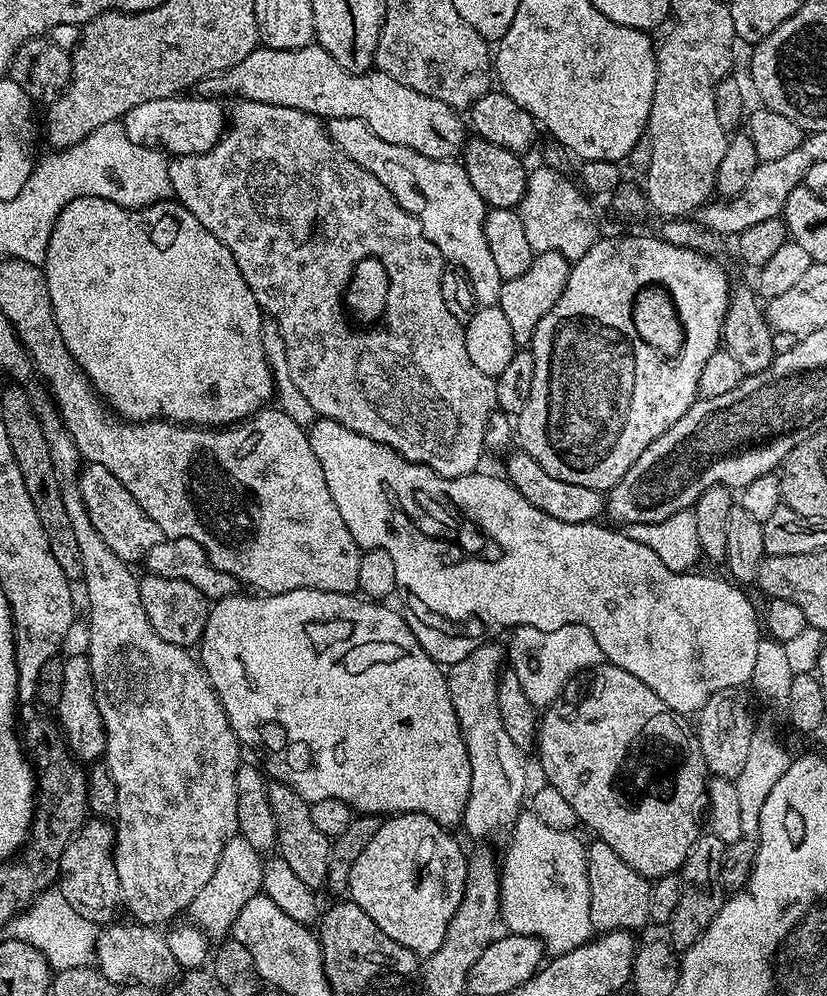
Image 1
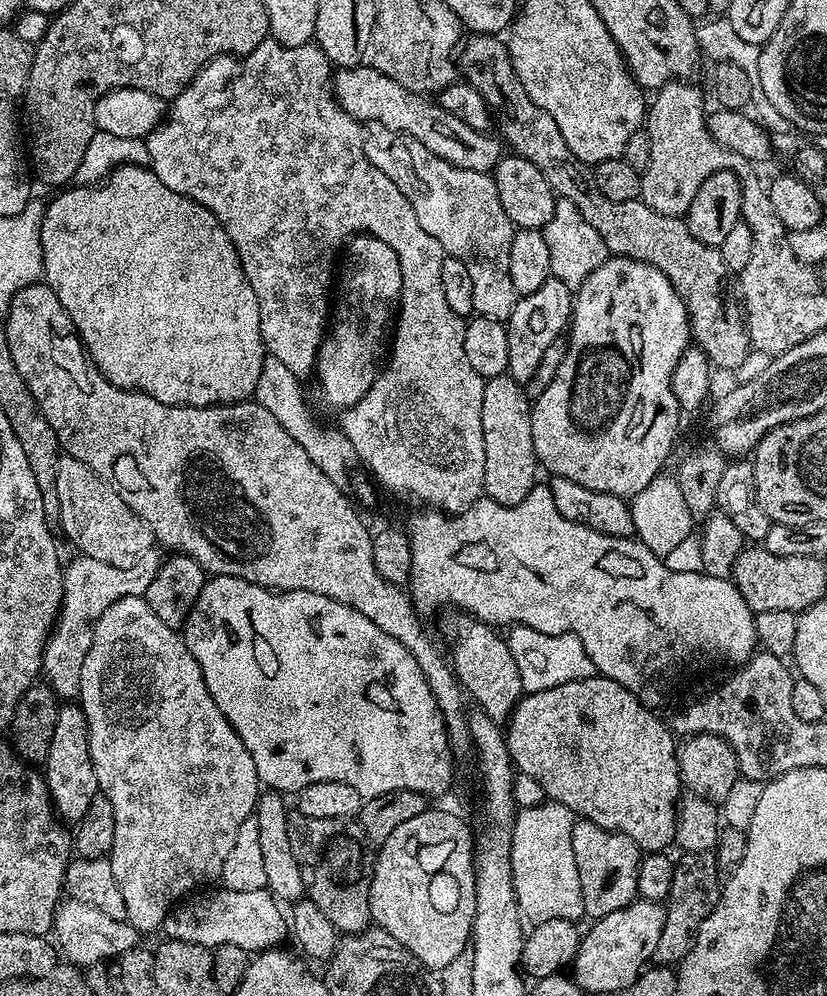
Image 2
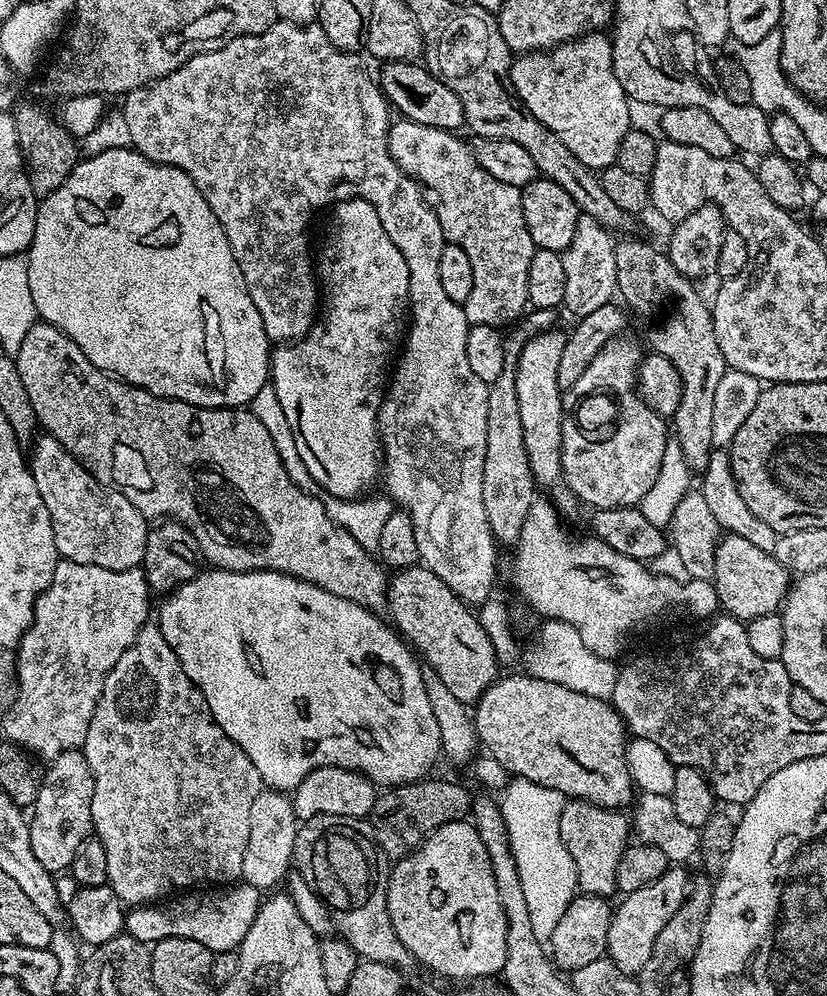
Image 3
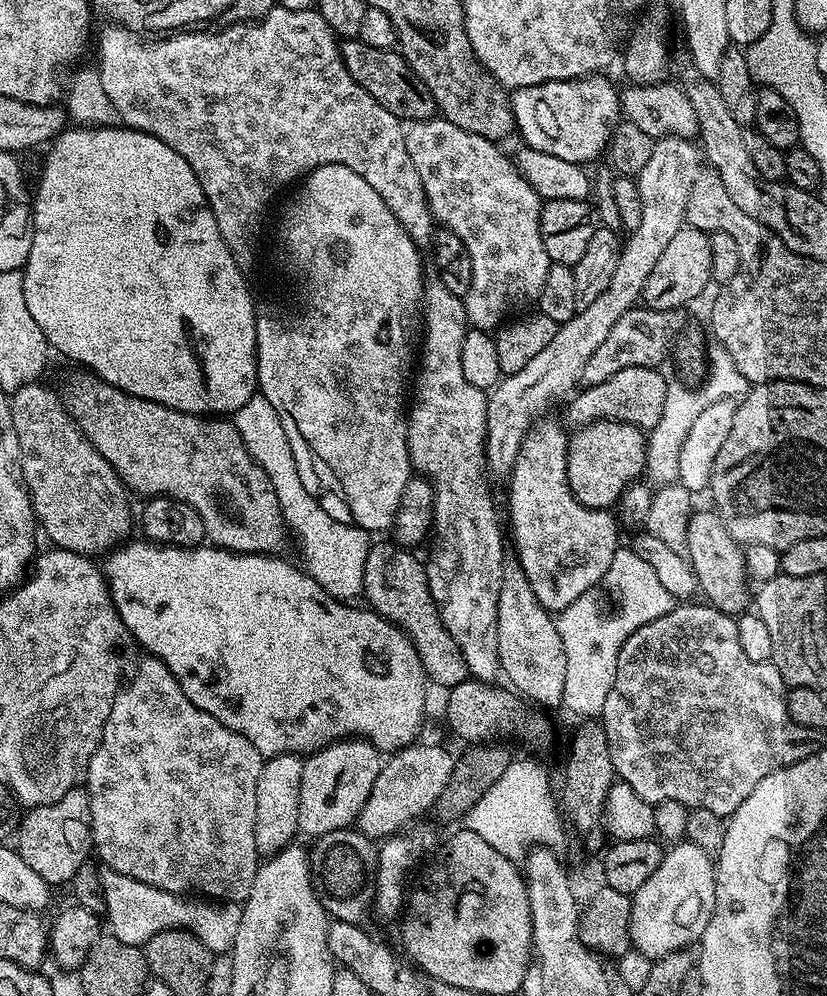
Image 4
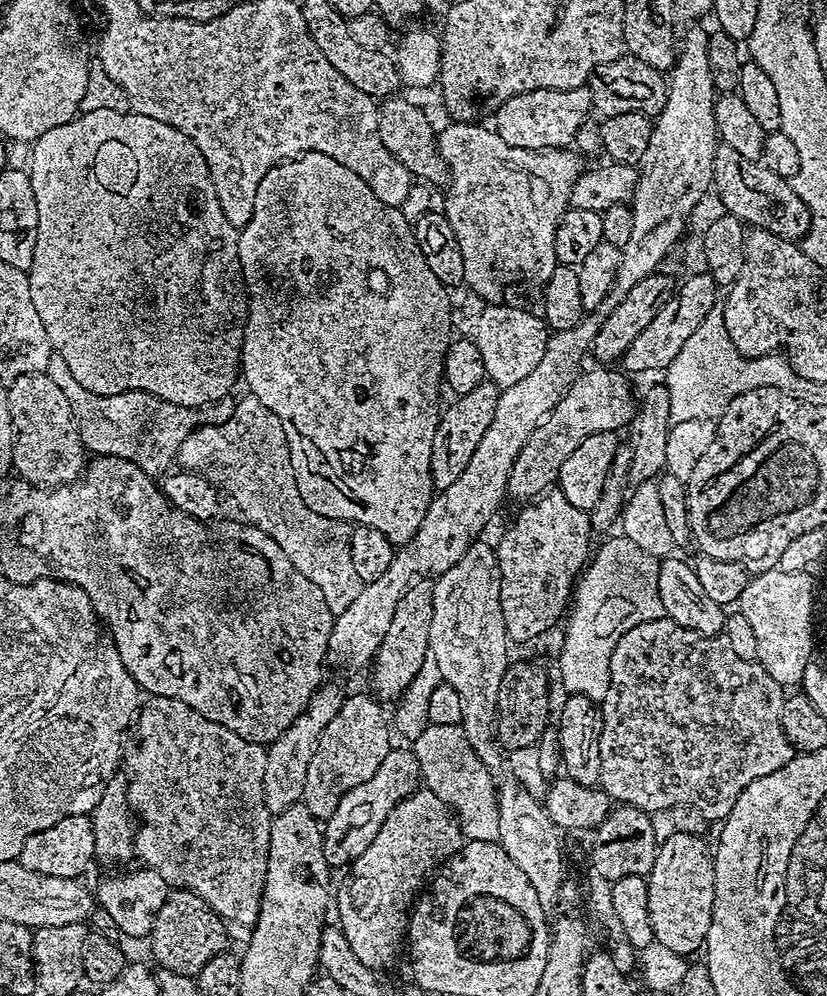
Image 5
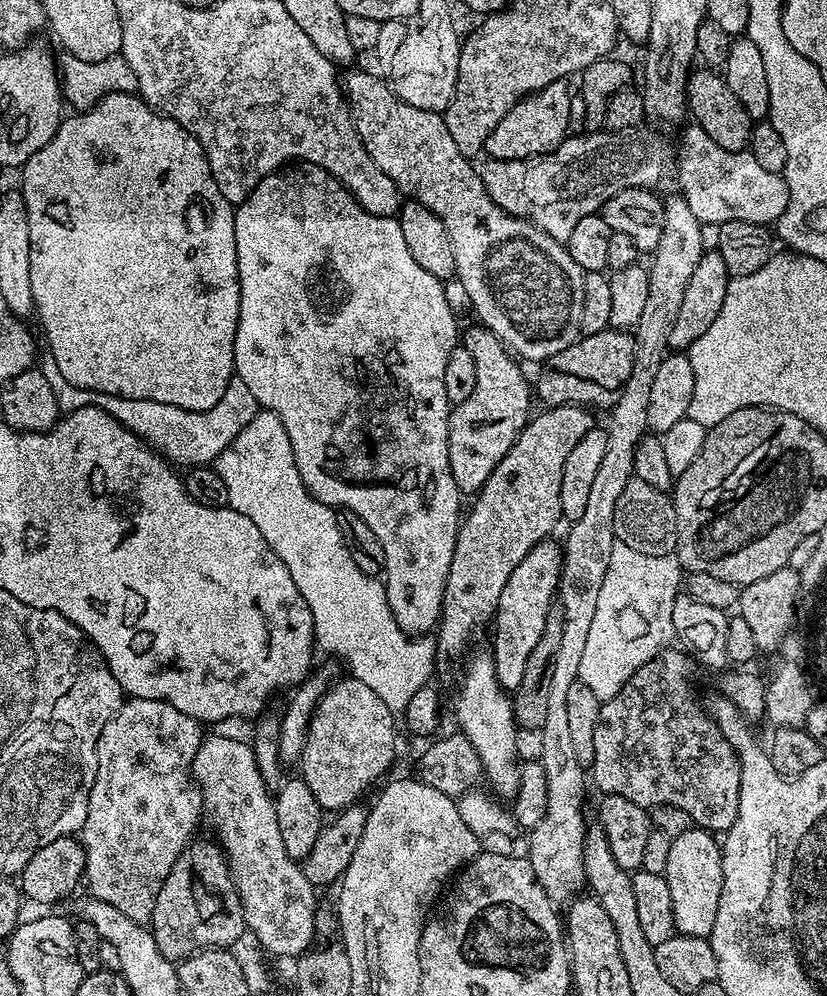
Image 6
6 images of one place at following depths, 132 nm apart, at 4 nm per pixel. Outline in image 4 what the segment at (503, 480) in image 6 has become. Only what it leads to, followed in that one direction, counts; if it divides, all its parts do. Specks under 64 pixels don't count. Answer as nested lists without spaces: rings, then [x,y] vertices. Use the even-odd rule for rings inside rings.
[[[626,366],[626,370],[610,374],[610,378],[606,378],[606,382],[598,382],[598,386],[581,387],[567,401],[569,402],[567,423],[572,426],[583,426],[594,424],[597,420],[617,420],[623,424],[633,424],[635,428],[641,430],[651,430],[658,426],[668,407],[666,390],[669,381],[664,380],[660,371],[659,367]]]

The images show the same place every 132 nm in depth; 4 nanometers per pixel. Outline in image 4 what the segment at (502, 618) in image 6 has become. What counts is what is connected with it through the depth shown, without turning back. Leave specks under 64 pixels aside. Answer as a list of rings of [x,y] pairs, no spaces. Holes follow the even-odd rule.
[[[545,414],[532,425],[532,428],[526,434],[526,438],[522,438],[522,446],[520,453],[516,459],[516,465],[512,467],[512,475],[507,477],[506,484],[508,484],[508,522],[506,524],[512,527],[512,538],[510,534],[510,548],[514,551],[514,558],[520,563],[520,569],[526,574],[526,582],[530,582],[530,590],[534,592],[534,598],[542,604],[542,606],[553,614],[565,612],[575,600],[589,595],[593,591],[592,587],[595,584],[599,585],[604,579],[604,575],[610,570],[610,562],[614,562],[614,554],[618,550],[616,544],[620,540],[620,536],[616,533],[618,529],[618,520],[609,509],[606,508],[591,508],[582,502],[578,502],[578,498],[570,490],[568,485],[568,441],[570,439],[570,432],[563,423],[559,424],[558,421],[552,417],[552,414]]]

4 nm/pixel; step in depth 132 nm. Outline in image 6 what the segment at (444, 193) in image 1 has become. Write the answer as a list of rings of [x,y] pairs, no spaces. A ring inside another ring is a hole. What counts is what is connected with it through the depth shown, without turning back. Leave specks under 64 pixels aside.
[[[592,130],[588,136],[569,135],[556,147],[555,152],[547,152],[544,156],[527,156],[524,160],[485,159],[484,168],[479,169],[482,182],[502,210],[511,216],[520,216],[532,224],[536,224],[550,238],[567,242],[574,226],[581,218],[595,216],[601,211],[614,194],[627,188],[655,189],[656,183],[664,176],[664,140],[656,132],[643,130],[609,131]]]

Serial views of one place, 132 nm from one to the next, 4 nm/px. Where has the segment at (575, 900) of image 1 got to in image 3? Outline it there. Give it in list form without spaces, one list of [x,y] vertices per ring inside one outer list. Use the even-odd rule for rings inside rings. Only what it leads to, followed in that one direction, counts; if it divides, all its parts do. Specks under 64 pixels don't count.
[[[512,778],[498,803],[508,831],[508,840],[512,843],[514,862],[518,866],[518,878],[522,882],[522,895],[526,898],[526,910],[530,912],[534,938],[541,942],[551,941],[554,926],[562,922],[566,906],[570,906],[572,899],[578,895],[574,858],[570,858],[570,850],[566,850],[558,830],[566,798],[558,790],[538,786],[538,782]]]

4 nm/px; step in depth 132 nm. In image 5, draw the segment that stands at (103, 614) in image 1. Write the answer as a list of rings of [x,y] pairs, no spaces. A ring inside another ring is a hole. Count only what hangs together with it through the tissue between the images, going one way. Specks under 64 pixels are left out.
[[[148,696],[134,717],[135,728],[136,749],[126,756],[126,799],[138,821],[135,859],[143,867],[154,870],[169,889],[198,894],[229,925],[255,924],[264,894],[273,818],[262,790],[262,774],[266,774],[265,745],[238,738],[234,730],[202,718],[186,702],[172,696]]]

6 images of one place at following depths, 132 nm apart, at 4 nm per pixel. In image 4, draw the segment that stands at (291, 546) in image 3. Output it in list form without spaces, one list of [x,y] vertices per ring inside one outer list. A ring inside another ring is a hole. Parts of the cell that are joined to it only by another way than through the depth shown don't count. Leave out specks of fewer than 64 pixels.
[[[76,370],[76,373],[65,382],[62,399],[64,401],[64,407],[71,414],[73,422],[84,433],[84,437],[98,450],[98,454],[102,454],[102,458],[106,458],[106,462],[110,462],[112,469],[124,481],[125,488],[131,490],[135,495],[137,492],[138,495],[144,496],[143,498],[170,496],[172,498],[178,498],[190,506],[194,506],[194,510],[198,510],[198,516],[202,518],[205,537],[215,547],[224,548],[227,552],[235,552],[237,554],[268,554],[264,552],[276,552],[283,546],[284,536],[286,540],[286,525],[284,523],[282,510],[278,506],[278,494],[274,494],[274,486],[270,482],[268,475],[262,470],[262,466],[258,466],[254,462],[254,458],[246,450],[246,442],[242,442],[242,434],[238,434],[235,423],[231,419],[195,416],[189,412],[179,412],[173,408],[167,408],[153,400],[131,396],[129,392],[123,392],[114,386],[110,386],[110,382],[99,380],[98,377],[93,376],[87,370]]]

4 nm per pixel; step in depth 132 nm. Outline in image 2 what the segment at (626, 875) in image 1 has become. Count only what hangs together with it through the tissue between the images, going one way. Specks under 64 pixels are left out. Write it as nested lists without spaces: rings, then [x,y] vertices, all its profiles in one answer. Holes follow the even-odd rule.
[[[577,819],[570,834],[574,846],[574,866],[578,866],[578,882],[582,886],[584,916],[595,922],[622,910],[637,899],[638,866],[642,855],[640,847],[626,834],[611,832],[589,820]]]

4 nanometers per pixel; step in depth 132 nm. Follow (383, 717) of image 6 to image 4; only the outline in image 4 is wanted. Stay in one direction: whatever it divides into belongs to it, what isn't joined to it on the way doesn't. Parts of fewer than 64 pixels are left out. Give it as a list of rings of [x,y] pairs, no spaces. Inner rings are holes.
[[[359,738],[336,740],[324,748],[311,753],[304,760],[302,770],[302,786],[298,790],[298,826],[303,835],[315,838],[322,834],[330,834],[330,830],[346,828],[357,823],[357,816],[363,808],[370,790],[374,787],[374,780],[378,778],[382,765],[382,753],[370,741]]]

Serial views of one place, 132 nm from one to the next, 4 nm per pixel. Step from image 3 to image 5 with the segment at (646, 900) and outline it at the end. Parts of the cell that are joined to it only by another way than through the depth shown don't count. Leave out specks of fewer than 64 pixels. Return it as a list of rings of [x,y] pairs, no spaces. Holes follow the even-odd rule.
[[[674,832],[657,847],[654,866],[646,877],[653,941],[685,958],[705,947],[712,921],[714,852],[708,842],[702,836]]]

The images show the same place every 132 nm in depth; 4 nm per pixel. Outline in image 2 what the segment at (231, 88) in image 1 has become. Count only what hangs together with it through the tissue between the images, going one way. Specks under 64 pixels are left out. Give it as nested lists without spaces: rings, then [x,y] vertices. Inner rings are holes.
[[[357,66],[339,69],[334,76],[334,95],[346,114],[350,114],[355,120],[382,122],[382,126],[390,130],[404,132],[410,138],[422,142],[422,146],[426,146],[430,154],[438,154],[438,158],[462,170],[491,173],[502,155],[501,141],[495,135],[492,137],[488,132],[479,132],[466,126],[462,118],[446,114],[446,110],[442,110],[435,99],[412,92],[406,86],[394,82],[394,78],[386,78],[386,74],[373,68]]]

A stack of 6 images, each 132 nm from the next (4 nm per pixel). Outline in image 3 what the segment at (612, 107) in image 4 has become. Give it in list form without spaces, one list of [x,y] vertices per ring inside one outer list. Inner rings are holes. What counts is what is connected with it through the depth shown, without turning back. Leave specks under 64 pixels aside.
[[[603,31],[585,32],[575,40],[567,40],[542,52],[526,52],[517,55],[512,61],[512,85],[520,101],[526,105],[528,112],[542,122],[588,168],[599,170],[616,163],[618,148],[622,145],[623,136],[626,135],[633,123],[630,99],[623,92],[618,78],[614,74],[612,65],[612,42]]]

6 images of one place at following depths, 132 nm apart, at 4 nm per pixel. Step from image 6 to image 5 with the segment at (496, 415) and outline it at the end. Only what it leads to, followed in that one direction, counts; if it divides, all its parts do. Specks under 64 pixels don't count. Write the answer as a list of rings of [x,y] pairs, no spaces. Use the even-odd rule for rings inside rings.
[[[491,382],[478,386],[478,390],[470,390],[470,394],[459,397],[455,402],[443,409],[440,425],[434,434],[434,450],[430,456],[433,489],[439,490],[454,486],[458,482],[466,466],[470,466],[470,458],[474,458],[474,450],[490,430],[490,422],[494,422],[494,414],[498,406],[501,389]]]

